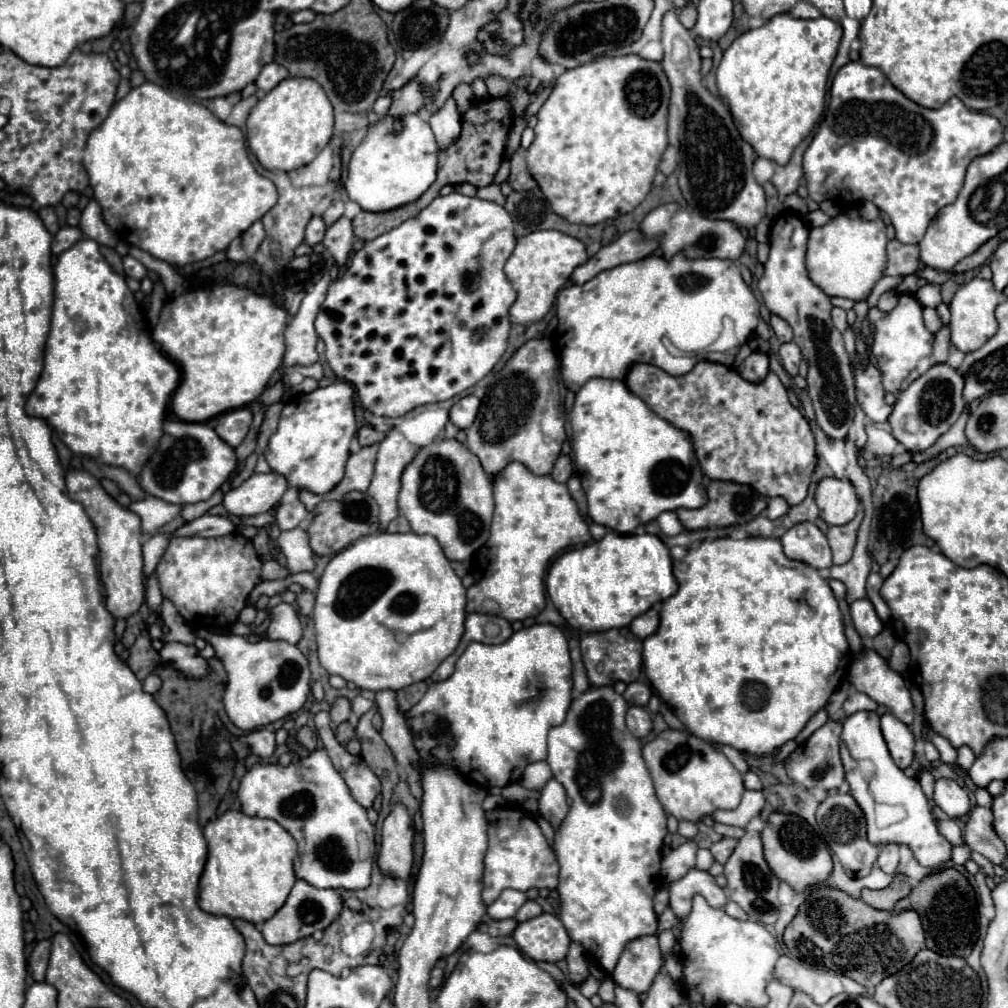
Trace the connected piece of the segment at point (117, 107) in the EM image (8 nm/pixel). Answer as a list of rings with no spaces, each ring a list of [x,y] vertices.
[[[143,83],[131,89],[127,97],[113,105],[103,125],[91,133],[83,165],[93,195],[103,207],[105,221],[111,225],[111,219],[121,219],[129,227],[127,241],[131,245],[175,267],[197,263],[225,251],[235,237],[247,231],[277,203],[273,181],[255,171],[247,157],[245,137],[237,127],[225,125],[207,107],[155,83]]]

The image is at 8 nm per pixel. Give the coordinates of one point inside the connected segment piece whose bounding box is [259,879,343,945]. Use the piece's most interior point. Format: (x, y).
(307, 909)

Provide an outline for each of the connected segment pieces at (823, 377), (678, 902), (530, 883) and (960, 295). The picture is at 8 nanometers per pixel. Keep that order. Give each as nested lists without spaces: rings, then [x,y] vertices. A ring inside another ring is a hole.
[[[783,213],[773,221],[771,237],[769,237],[769,259],[765,263],[765,273],[759,279],[759,291],[771,293],[773,287],[779,289],[781,295],[793,299],[797,309],[797,325],[793,341],[799,345],[801,353],[807,357],[809,373],[807,373],[807,391],[813,401],[815,421],[817,425],[833,439],[845,439],[851,419],[855,417],[855,379],[849,365],[849,355],[843,345],[841,331],[831,321],[831,299],[825,295],[807,275],[805,253],[807,253],[807,237],[809,227],[795,213]]]
[[[691,869],[683,879],[673,883],[669,891],[671,891],[669,907],[681,921],[689,917],[695,895],[703,895],[707,903],[715,909],[721,909],[727,903],[725,891],[715,885],[713,877],[707,871],[699,871],[699,869]]]
[[[501,807],[501,809],[489,811],[487,821],[497,821],[497,823],[489,823],[489,849],[485,853],[485,871],[483,871],[485,905],[491,905],[507,887],[517,891],[527,891],[531,887],[537,887],[537,889],[557,887],[559,865],[557,865],[555,853],[549,849],[539,825],[523,809]]]
[[[979,277],[971,279],[969,283],[957,289],[953,301],[949,303],[949,309],[951,309],[951,341],[959,351],[963,353],[977,351],[981,345],[985,345],[985,341],[989,341],[989,337],[993,337],[993,333],[997,333],[995,307],[999,305],[999,301],[1001,293],[993,289],[993,283]]]

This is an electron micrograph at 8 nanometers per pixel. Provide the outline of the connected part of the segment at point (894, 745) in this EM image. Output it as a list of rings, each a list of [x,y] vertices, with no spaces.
[[[885,713],[881,717],[881,731],[883,731],[883,737],[887,741],[887,747],[889,747],[893,761],[901,769],[907,769],[909,765],[913,765],[913,759],[915,759],[915,755],[913,755],[913,733],[911,733],[909,725],[899,721],[891,713]]]

